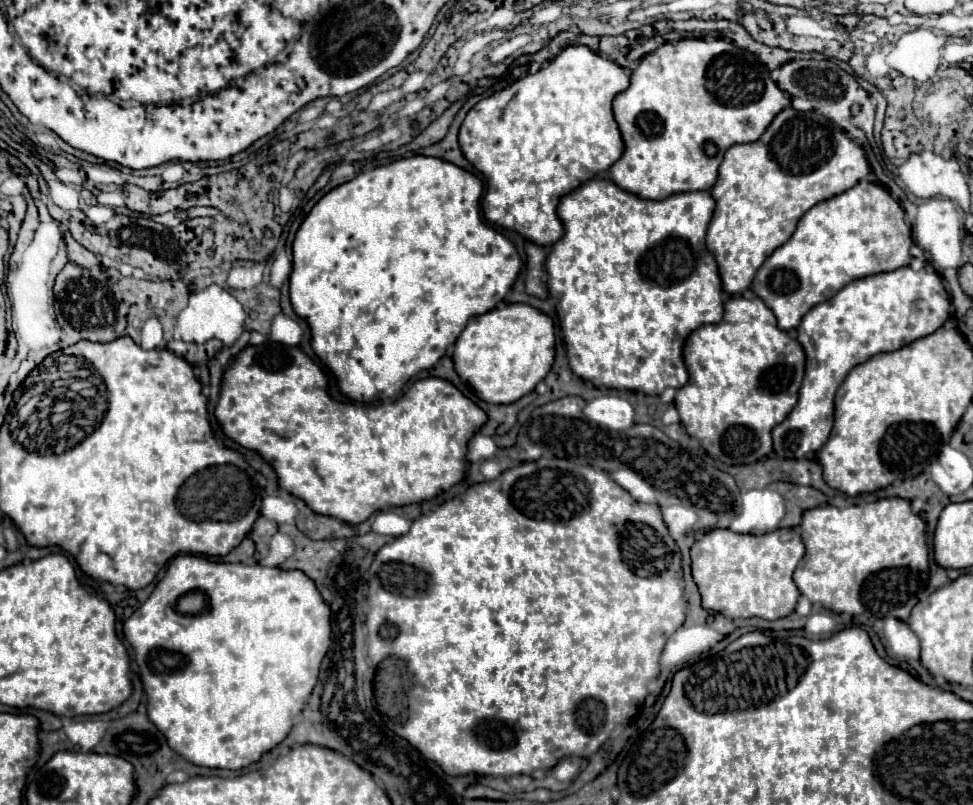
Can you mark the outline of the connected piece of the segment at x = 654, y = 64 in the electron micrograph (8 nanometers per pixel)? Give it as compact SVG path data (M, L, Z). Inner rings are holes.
M693 38L693 40L679 40L679 42L665 42L661 44L655 52L651 54L645 54L641 60L639 60L639 66L631 72L631 84L625 92L617 94L615 100L613 100L613 116L615 116L615 122L619 126L619 132L623 136L623 144L625 144L625 150L623 150L623 156L609 168L609 178L623 190L627 192L633 192L641 198L647 198L647 200L663 200L671 194L677 194L677 192L693 192L693 190L711 190L715 180L717 180L717 168L723 160L723 154L729 146L733 144L743 144L743 142L755 142L763 132L765 128L771 124L771 120L791 104L789 96L779 90L779 86L769 78L769 70L765 68L765 64L759 64L759 60L755 60L755 56L751 56L751 52L743 50L743 48L737 48L735 44L727 42L727 40L699 40L699 38Z

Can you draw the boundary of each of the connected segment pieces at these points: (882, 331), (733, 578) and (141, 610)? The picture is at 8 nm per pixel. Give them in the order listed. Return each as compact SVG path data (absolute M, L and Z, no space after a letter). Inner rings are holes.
M909 266L853 280L843 290L839 290L831 300L813 306L797 326L797 340L807 356L805 376L799 388L799 400L795 408L791 410L787 420L783 420L773 430L775 454L779 458L803 458L809 452L817 452L827 442L829 432L833 428L833 398L847 372L879 352L893 352L911 344L917 338L929 336L931 332L941 328L947 318L949 318L949 294L943 288L941 276L931 270L915 272Z
M781 528L763 536L755 534L735 534L731 530L711 530L703 534L691 546L691 576L701 594L701 606L705 610L721 612L725 618L763 618L763 620L779 620L789 616L795 610L799 590L793 582L793 572L799 560L805 554L805 546L801 536L791 528Z
M177 556L171 560L171 564L165 570L165 576L157 582L151 596L145 600L143 606L139 606L131 618L123 624L123 634L127 642L135 650L135 664L139 666L139 676L147 694L147 716L157 726L157 730L167 738L167 744L187 758L189 762L197 766L209 766L209 768L229 768L239 770L249 766L251 762L257 762L261 754L269 752L273 746L277 746L291 730L291 718L299 716L315 682L317 672L321 666L323 656L327 654L327 644L331 644L331 628L329 628L329 608L323 604L323 598L319 596L319 590L315 588L315 582L309 576L303 576L299 570L281 570L281 568L265 568L259 564L245 566L245 564L225 564L225 562L209 562L201 556ZM189 592L201 592L205 598L205 606L197 614L181 614L177 610L177 600Z

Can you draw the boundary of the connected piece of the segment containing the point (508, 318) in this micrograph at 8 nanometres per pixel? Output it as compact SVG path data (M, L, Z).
M507 304L477 316L467 324L455 342L453 350L453 366L461 380L465 380L477 394L479 400L489 404L511 404L521 396L529 394L537 382L541 382L553 366L555 358L555 328L553 320L527 304Z

